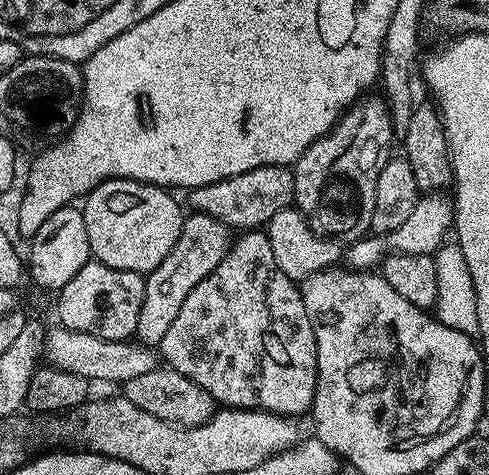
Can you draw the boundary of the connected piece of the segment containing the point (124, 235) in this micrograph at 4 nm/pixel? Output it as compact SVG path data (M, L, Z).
M115 178L96 185L93 190L86 193L84 197L86 205L81 205L80 208L88 234L91 257L116 270L143 274L156 270L156 266L160 266L160 262L164 262L164 258L168 258L168 254L176 246L184 219L181 206L170 196L173 195L167 189L157 184L145 184L142 180Z

